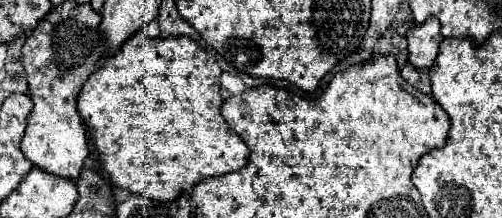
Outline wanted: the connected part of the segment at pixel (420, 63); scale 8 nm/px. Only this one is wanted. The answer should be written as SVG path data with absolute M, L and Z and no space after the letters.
M428 17L420 25L412 25L406 33L408 39L408 59L418 69L428 69L436 55L438 55L438 43L442 41L440 33L440 21L436 17Z

